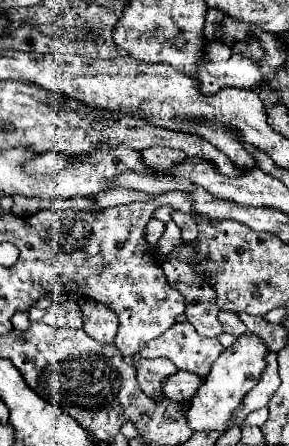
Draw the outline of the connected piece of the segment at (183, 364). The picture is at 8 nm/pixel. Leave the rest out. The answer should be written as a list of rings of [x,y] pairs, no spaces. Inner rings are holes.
[[[181,322],[181,324],[173,324],[165,334],[161,334],[153,342],[149,342],[139,354],[141,354],[141,358],[151,358],[151,360],[163,356],[163,358],[169,358],[179,370],[207,376],[213,362],[221,356],[221,352],[223,352],[223,346],[219,344],[217,338],[201,338],[189,322]]]

